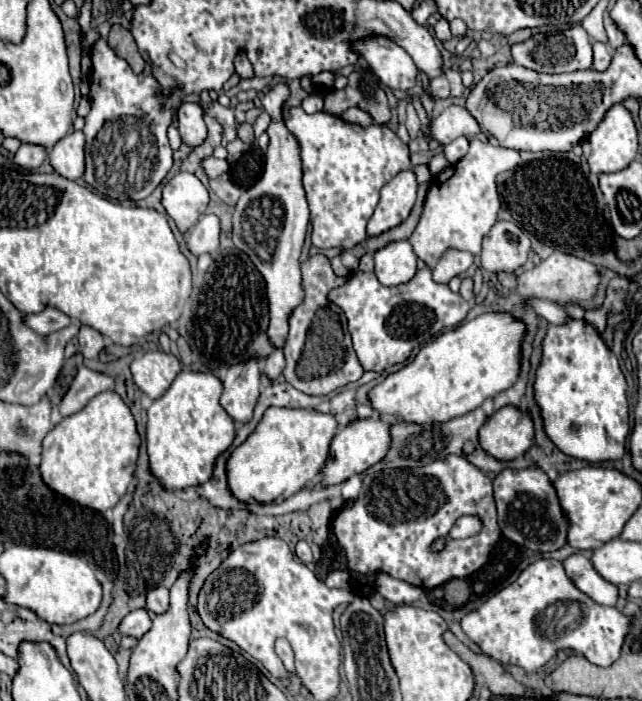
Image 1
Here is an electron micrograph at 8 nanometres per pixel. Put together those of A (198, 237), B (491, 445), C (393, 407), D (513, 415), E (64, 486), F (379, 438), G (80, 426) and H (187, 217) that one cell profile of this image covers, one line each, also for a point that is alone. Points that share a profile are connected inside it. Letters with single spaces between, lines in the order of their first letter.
A
B D
C
E G
F
H

